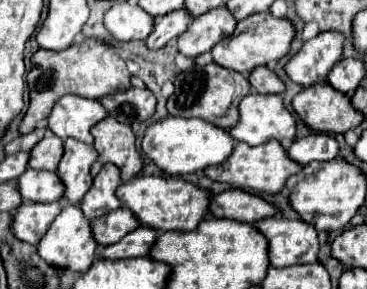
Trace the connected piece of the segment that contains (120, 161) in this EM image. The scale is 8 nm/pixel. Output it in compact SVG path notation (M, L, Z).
M106 117L92 127L92 135L98 151L98 161L92 165L92 175L96 175L106 163L112 163L120 169L122 181L130 181L142 171L144 163L136 149L136 135L128 125Z

